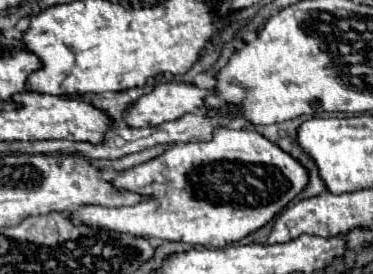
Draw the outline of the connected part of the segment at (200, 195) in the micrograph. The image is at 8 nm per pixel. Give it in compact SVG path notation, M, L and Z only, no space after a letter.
M217 128L213 130L213 138L209 142L187 142L187 144L171 144L163 154L151 158L139 166L127 168L119 172L109 184L117 190L127 190L141 194L145 200L135 206L121 208L105 208L105 206L79 206L73 212L67 212L67 218L75 226L89 226L99 230L121 232L137 238L157 238L157 240L173 240L201 246L223 248L235 240L245 238L247 234L259 230L263 224L273 220L305 186L309 174L307 170L293 160L279 146L271 144L255 130L229 130Z

